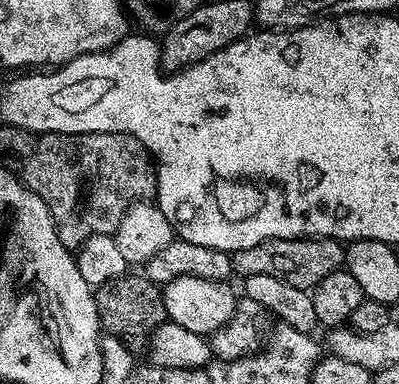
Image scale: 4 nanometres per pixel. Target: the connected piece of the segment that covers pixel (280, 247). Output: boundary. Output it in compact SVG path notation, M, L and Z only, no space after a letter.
M328 238L268 240L259 242L259 246L232 253L233 270L241 278L251 274L271 274L271 278L279 278L279 282L287 282L287 286L312 290L316 284L323 282L323 278L327 278L327 274L342 271L345 250L346 245L342 241Z

